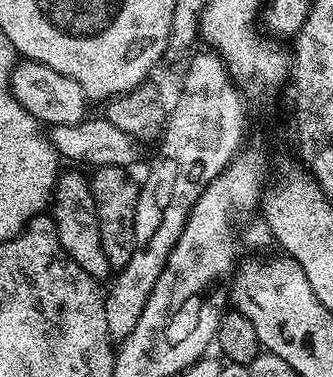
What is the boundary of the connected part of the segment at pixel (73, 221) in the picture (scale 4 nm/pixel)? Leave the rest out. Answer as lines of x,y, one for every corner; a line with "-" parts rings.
66,169
58,174
52,191
52,217
64,252
68,252
68,256
72,256
72,260
76,260
76,264
88,272
88,276
96,280
109,279
112,271
102,251
98,217
94,211
94,197
87,175
82,175
78,170

